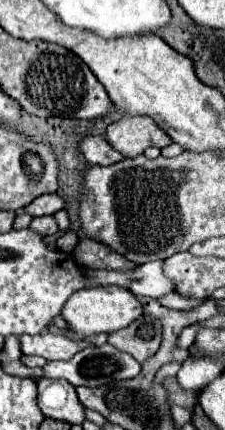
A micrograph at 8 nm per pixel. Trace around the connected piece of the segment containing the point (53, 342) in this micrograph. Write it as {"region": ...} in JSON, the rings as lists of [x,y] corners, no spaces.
{"region":[[[52,333],[20,337],[20,349],[24,355],[40,355],[40,357],[46,357],[48,361],[70,359],[72,355],[76,355],[76,351],[82,351],[86,345],[90,343],[68,339],[64,335],[52,335]]]}

